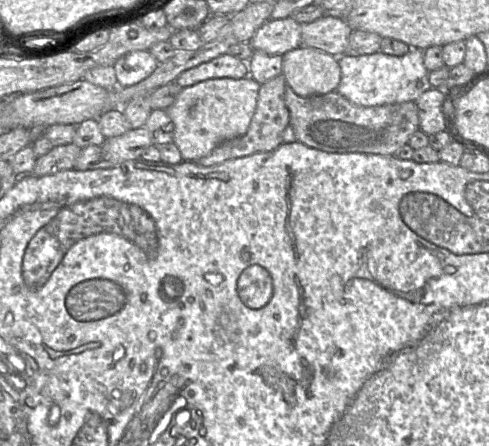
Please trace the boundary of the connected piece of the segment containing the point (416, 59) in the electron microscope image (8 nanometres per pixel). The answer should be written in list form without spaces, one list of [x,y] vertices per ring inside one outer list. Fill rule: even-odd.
[[[411,49],[403,56],[391,56],[380,51],[360,56],[343,54],[338,57],[341,80],[336,91],[359,106],[380,106],[416,101],[420,95],[432,88],[423,58],[424,50],[421,49]]]

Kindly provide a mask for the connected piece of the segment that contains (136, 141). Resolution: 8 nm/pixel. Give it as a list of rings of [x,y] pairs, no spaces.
[[[139,127],[130,129],[121,136],[105,138],[101,146],[104,158],[115,167],[129,160],[139,159],[152,145],[154,143],[150,132],[145,127]]]

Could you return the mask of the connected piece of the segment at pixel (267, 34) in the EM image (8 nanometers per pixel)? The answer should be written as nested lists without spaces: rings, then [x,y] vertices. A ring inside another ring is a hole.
[[[291,17],[270,19],[263,24],[250,40],[254,51],[270,55],[283,55],[302,45],[302,24]]]

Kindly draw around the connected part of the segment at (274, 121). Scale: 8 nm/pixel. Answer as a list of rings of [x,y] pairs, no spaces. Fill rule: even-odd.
[[[280,74],[275,78],[263,83],[259,89],[256,110],[252,117],[248,131],[240,137],[221,143],[209,155],[199,159],[198,161],[189,162],[196,162],[201,166],[213,166],[230,159],[249,156],[257,152],[269,152],[279,147],[283,143],[283,131],[290,124],[290,113],[285,104],[285,90],[286,79],[283,74]]]

